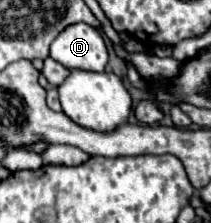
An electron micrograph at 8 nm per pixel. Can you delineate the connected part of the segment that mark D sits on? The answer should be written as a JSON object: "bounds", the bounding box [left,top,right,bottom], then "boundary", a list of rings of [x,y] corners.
{"bounds":[50,22,108,72],"boundary":[[[84,22],[66,26],[50,44],[50,56],[70,70],[104,72],[108,62],[108,50],[102,34]]]}

